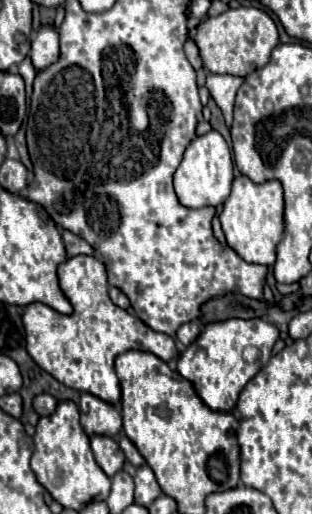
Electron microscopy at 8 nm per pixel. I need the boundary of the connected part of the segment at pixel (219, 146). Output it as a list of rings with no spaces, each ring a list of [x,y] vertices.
[[[209,130],[203,136],[197,136],[185,150],[179,168],[175,170],[175,192],[183,206],[203,208],[203,206],[221,206],[233,182],[233,158],[225,138],[217,130]]]

